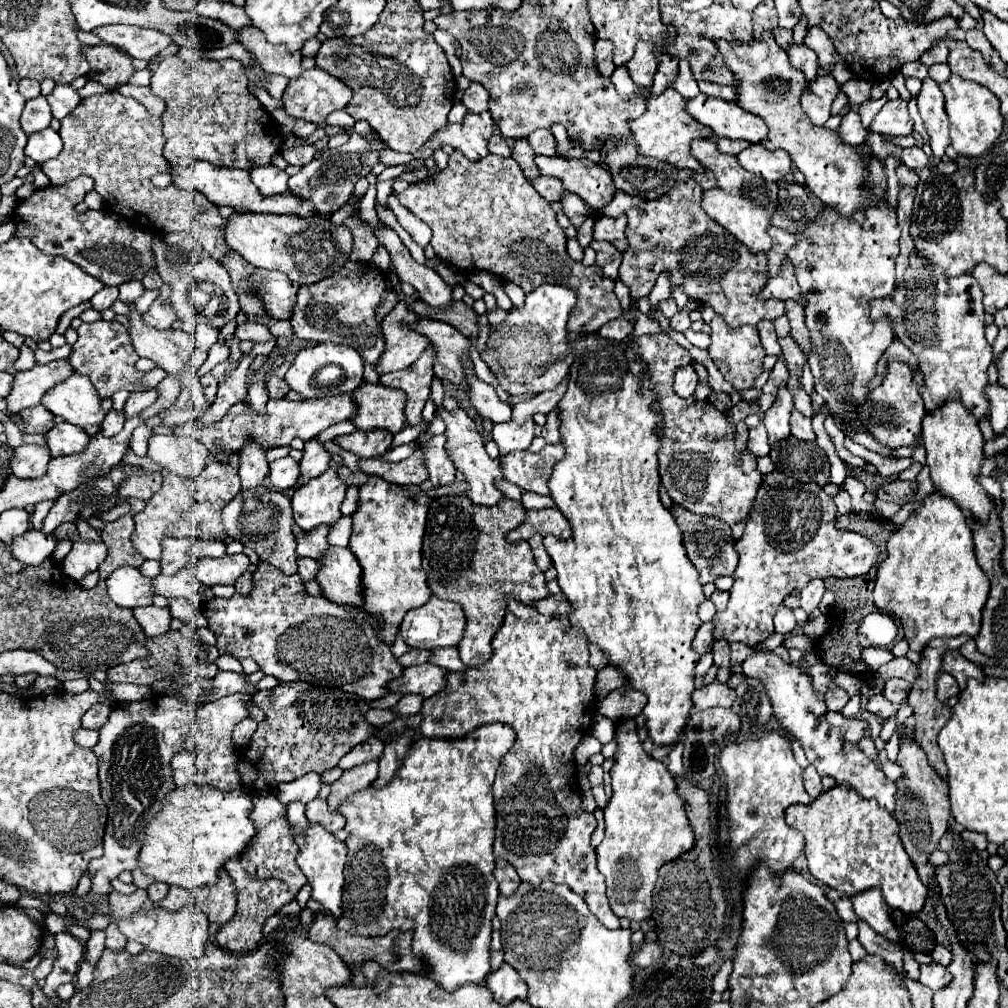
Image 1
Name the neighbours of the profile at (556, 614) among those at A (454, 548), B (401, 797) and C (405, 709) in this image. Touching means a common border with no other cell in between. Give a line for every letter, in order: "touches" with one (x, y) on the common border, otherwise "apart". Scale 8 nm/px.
A: touches (503, 621)
B: touches (497, 769)
C: touches (422, 705)

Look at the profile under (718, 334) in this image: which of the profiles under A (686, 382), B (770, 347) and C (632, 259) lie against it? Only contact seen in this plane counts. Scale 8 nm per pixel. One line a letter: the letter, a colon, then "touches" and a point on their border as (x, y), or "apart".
A: apart
B: touches (760, 341)
C: touches (733, 327)

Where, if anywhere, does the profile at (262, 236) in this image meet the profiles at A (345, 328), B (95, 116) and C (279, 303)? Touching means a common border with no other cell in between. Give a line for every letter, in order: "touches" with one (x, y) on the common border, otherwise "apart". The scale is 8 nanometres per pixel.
A: touches (325, 277)
B: touches (224, 236)
C: touches (281, 272)

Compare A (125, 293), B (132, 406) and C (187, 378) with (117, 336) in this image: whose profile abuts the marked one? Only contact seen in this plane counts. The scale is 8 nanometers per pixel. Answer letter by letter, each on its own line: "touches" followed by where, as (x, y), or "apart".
A: apart
B: touches (140, 391)
C: touches (131, 343)

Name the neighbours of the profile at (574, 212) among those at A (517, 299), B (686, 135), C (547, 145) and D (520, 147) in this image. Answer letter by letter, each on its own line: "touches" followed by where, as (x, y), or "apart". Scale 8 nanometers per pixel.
A: apart
B: apart
C: apart
D: apart

